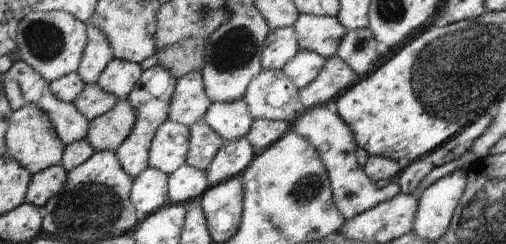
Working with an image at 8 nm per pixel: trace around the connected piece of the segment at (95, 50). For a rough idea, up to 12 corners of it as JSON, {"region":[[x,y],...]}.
{"region":[[87,22],[86,46],[77,74],[97,83],[113,59],[112,46]]}

